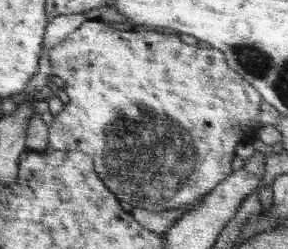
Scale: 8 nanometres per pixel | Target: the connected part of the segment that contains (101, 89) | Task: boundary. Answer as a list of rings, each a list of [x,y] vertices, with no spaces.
[[[99,19],[88,20],[66,39],[49,50],[49,63],[52,75],[67,83],[62,89],[69,96],[69,103],[64,105],[62,112],[54,115],[54,120],[48,125],[48,146],[59,151],[80,151],[86,153],[95,166],[99,179],[117,196],[119,201],[126,201],[134,208],[149,211],[165,211],[175,208],[195,205],[205,194],[208,194],[219,182],[227,179],[234,171],[231,168],[237,145],[256,136],[256,122],[259,117],[259,107],[264,99],[261,94],[247,81],[244,81],[233,69],[228,67],[222,51],[209,47],[199,48],[197,43],[184,37],[165,35],[155,31],[119,31],[112,25]]]

